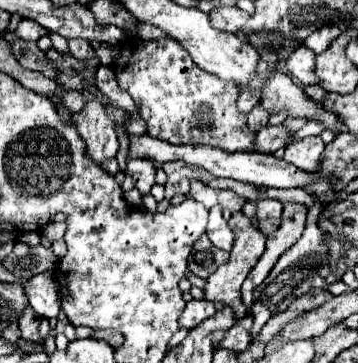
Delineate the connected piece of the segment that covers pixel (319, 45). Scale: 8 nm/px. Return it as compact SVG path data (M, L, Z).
M323 27L321 31L315 31L313 35L309 35L309 39L305 39L305 47L311 49L315 55L321 55L335 37L339 37L339 29L337 27Z

